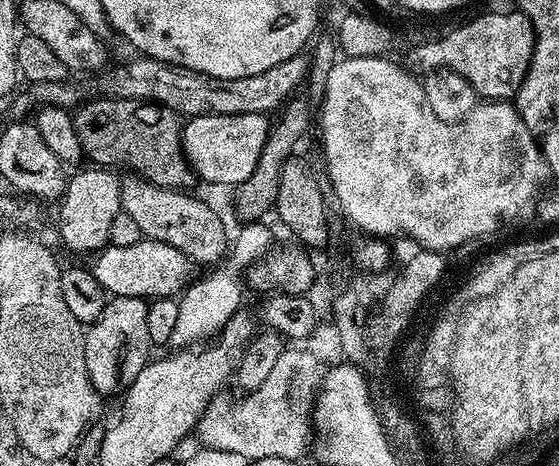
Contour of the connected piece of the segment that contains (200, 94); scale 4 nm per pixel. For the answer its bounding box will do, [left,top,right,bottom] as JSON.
[97,54,311,117]

